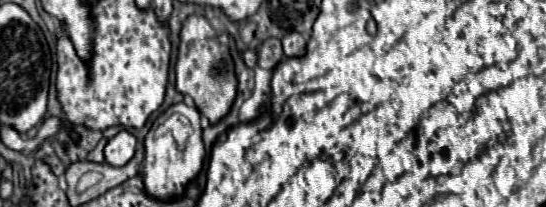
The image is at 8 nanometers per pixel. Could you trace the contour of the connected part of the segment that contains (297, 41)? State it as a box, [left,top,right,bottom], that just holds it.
[283,31,307,57]

